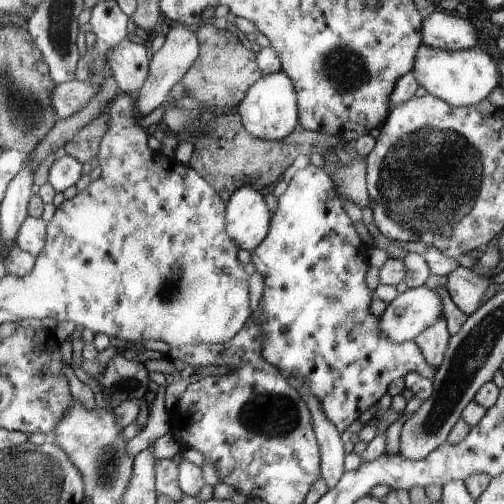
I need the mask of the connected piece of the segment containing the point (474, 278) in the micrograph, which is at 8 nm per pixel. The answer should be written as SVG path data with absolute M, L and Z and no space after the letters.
M460 265L447 275L445 287L452 302L469 317L480 308L490 284L480 273Z

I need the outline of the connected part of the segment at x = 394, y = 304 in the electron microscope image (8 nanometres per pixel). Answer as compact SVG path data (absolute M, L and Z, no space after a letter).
M427 285L409 288L390 302L380 317L380 326L394 342L413 341L432 326L442 313L442 303L436 289Z

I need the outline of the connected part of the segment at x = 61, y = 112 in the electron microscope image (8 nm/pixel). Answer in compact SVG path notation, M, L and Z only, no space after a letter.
M77 80L57 84L51 96L51 103L55 107L57 118L65 119L76 114L98 94L100 88L101 84L95 85Z

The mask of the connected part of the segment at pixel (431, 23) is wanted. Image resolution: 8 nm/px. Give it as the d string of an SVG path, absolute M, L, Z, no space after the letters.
M440 8L423 20L422 42L450 51L473 49L478 44L478 30L472 22Z

